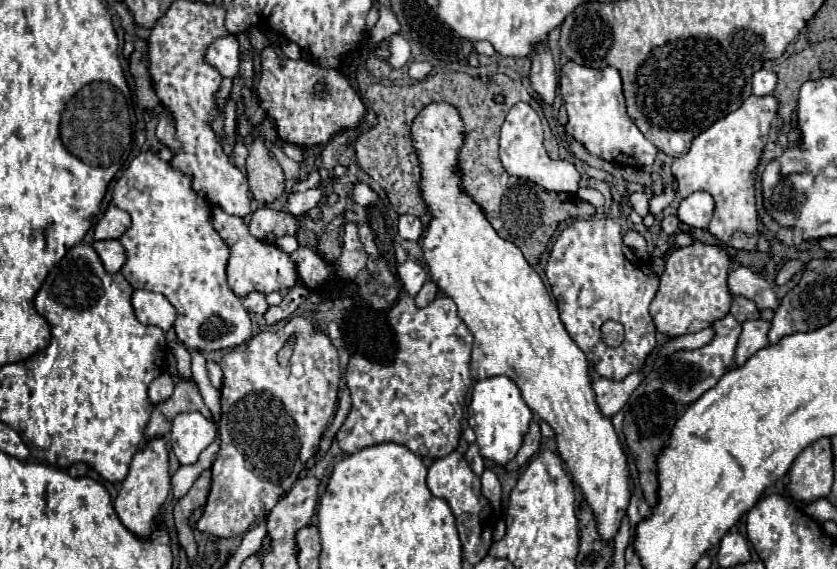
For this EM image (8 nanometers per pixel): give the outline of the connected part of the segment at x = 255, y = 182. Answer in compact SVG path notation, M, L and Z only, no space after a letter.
M256 138L248 146L246 176L250 192L260 206L272 204L284 194L284 174L272 152L264 146L262 138Z

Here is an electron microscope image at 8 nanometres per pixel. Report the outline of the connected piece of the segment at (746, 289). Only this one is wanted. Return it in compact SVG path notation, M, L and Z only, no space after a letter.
M740 266L728 274L728 290L732 296L744 296L750 298L758 310L776 310L780 306L772 286L752 270Z

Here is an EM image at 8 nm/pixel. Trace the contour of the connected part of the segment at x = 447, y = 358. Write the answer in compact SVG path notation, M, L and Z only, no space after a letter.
M402 294L398 302L392 306L392 310L388 312L388 320L398 338L396 360L394 364L384 368L362 356L350 358L346 380L352 394L352 410L344 426L338 430L336 440L346 454L358 452L372 444L396 442L396 444L406 446L420 458L448 456L458 446L460 432L462 432L460 428L462 408L464 408L466 394L472 382L470 380L470 352L472 352L474 338L468 326L464 326L464 322L460 320L452 298L444 294L434 298L426 308L418 308L414 304L414 298L410 298L408 294Z

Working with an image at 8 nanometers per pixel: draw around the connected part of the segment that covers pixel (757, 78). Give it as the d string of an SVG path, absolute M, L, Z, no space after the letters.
M758 70L752 76L752 94L754 96L764 96L772 94L776 88L776 74L770 70Z

